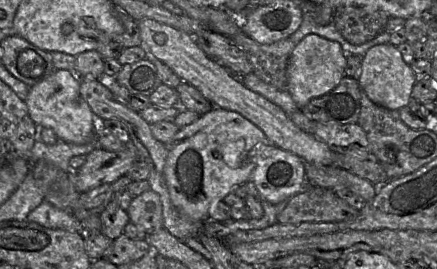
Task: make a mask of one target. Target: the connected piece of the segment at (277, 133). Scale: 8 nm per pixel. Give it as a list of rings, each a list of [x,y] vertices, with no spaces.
[[[151,19],[138,21],[140,36],[152,54],[165,63],[182,82],[196,88],[215,107],[234,111],[263,131],[270,143],[300,157],[305,163],[335,166],[335,152],[311,133],[297,127],[279,106],[247,88],[227,68],[209,58],[195,36]]]

